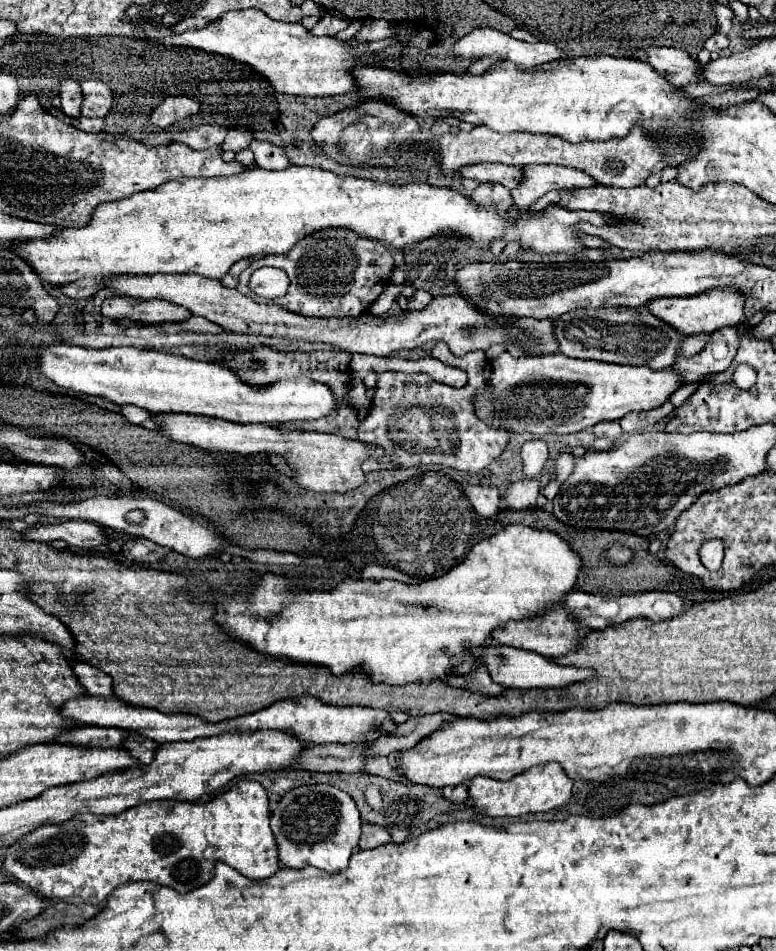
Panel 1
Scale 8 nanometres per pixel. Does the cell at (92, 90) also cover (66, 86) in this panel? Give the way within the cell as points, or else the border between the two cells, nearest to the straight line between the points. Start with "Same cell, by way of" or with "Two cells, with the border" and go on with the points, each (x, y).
Two cells, with the border (80, 82), (83, 94), (81, 115)

